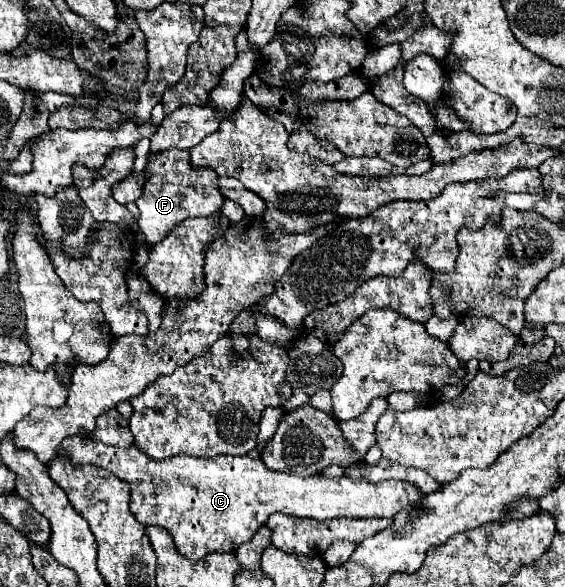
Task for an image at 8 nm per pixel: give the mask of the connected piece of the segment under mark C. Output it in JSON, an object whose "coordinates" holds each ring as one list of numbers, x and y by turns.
{"coordinates":[[75,435,59,447,59,455,71,455,75,463,95,463,97,467,103,467,117,475,121,481,129,483,131,487,131,511,143,525,159,525,167,529,175,541,177,551,187,557,189,561,199,561,205,555,213,551,231,551,241,543,247,543,253,539,257,529,273,515,275,511,285,515,295,515,303,519,335,519,335,517,395,517,399,511,413,511,423,493,407,481,383,481,383,483,369,483,365,479,351,481,347,477,339,479,325,479,321,475,313,477,299,477,299,475,287,475,279,471,271,471,259,463,259,459,251,457,229,457,221,455,215,459,203,459,203,457,189,457,189,455,175,455,165,461,155,461,147,455,143,455,135,445,127,449,115,449,107,447,103,443,83,443,83,435]]}

